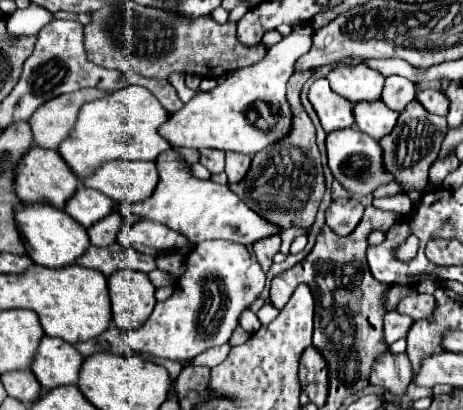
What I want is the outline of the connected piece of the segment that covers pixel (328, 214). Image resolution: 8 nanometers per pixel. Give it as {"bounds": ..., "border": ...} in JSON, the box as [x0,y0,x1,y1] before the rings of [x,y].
{"bounds":[325,199,363,237],"border":[[[333,199],[325,211],[325,221],[337,235],[345,237],[361,221],[363,209],[357,199]]]}

